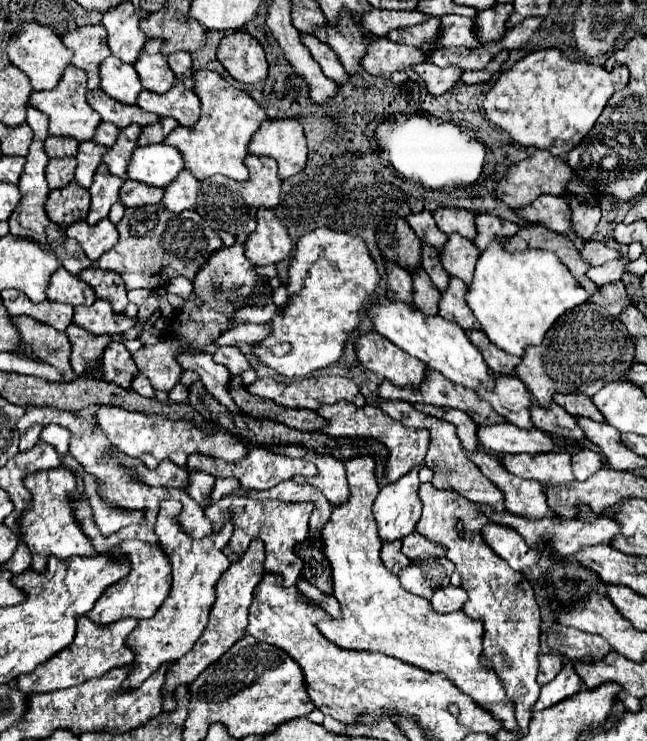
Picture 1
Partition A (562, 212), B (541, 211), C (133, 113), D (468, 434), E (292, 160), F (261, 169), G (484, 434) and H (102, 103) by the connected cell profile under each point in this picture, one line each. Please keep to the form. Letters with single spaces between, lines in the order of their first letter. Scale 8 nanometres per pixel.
A B
C H
D
E
F
G

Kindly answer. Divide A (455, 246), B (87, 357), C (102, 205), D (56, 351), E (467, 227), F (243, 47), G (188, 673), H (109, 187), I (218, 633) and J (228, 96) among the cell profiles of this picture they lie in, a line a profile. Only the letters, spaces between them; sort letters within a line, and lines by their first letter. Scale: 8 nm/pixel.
A
B
C H
D
E
F
G I
J

